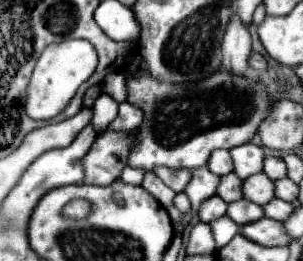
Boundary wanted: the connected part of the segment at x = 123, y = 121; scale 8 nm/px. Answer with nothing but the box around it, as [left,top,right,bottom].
[109,103,143,129]

